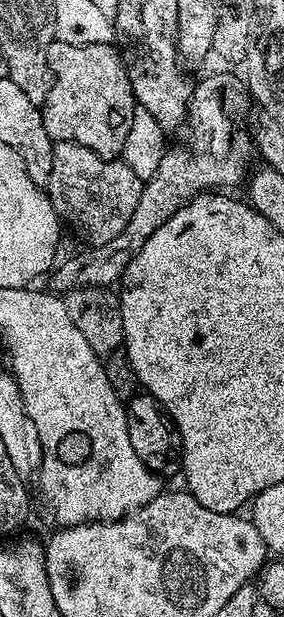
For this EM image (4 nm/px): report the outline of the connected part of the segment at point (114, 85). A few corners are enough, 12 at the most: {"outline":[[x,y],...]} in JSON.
{"outline":[[114,44],[47,49],[51,140],[115,159],[135,92]]}

